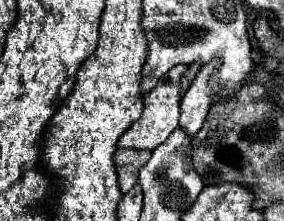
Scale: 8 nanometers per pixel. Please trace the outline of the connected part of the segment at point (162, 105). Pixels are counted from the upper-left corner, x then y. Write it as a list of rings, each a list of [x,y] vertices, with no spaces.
[[[174,66],[168,74],[164,74],[152,92],[144,96],[144,112],[130,126],[126,134],[118,140],[118,148],[134,148],[134,150],[154,150],[158,144],[162,144],[176,128],[178,128],[178,116],[180,116],[180,78],[186,72],[186,66]]]

